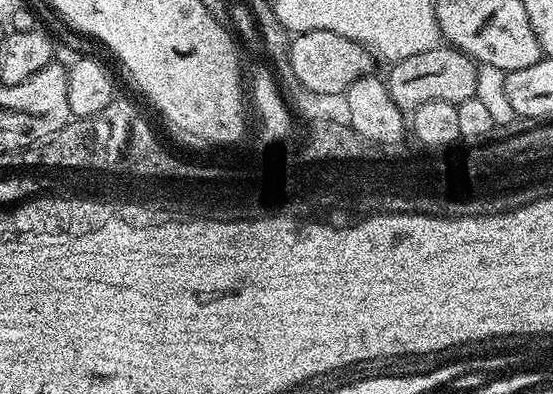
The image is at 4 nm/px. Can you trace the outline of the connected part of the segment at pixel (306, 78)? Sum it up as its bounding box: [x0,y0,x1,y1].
[288,31,375,97]

